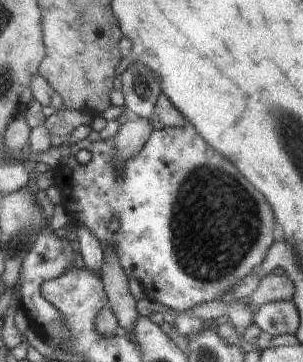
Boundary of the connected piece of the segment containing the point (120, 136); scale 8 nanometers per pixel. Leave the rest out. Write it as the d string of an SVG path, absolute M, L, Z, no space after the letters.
M136 117L121 124L114 136L117 157L124 162L133 154L139 153L146 144L151 132L154 130L150 124L151 119Z

